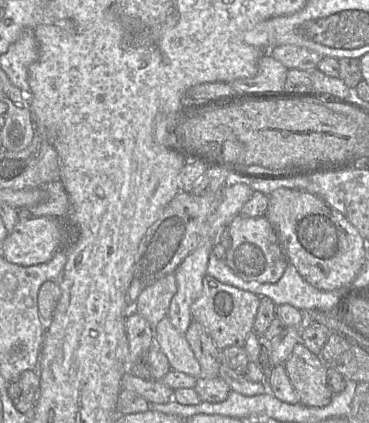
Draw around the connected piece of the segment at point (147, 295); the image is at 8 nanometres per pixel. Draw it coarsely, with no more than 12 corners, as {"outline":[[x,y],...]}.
{"outline":[[175,274],[142,289],[133,310],[151,328],[167,316]]}

